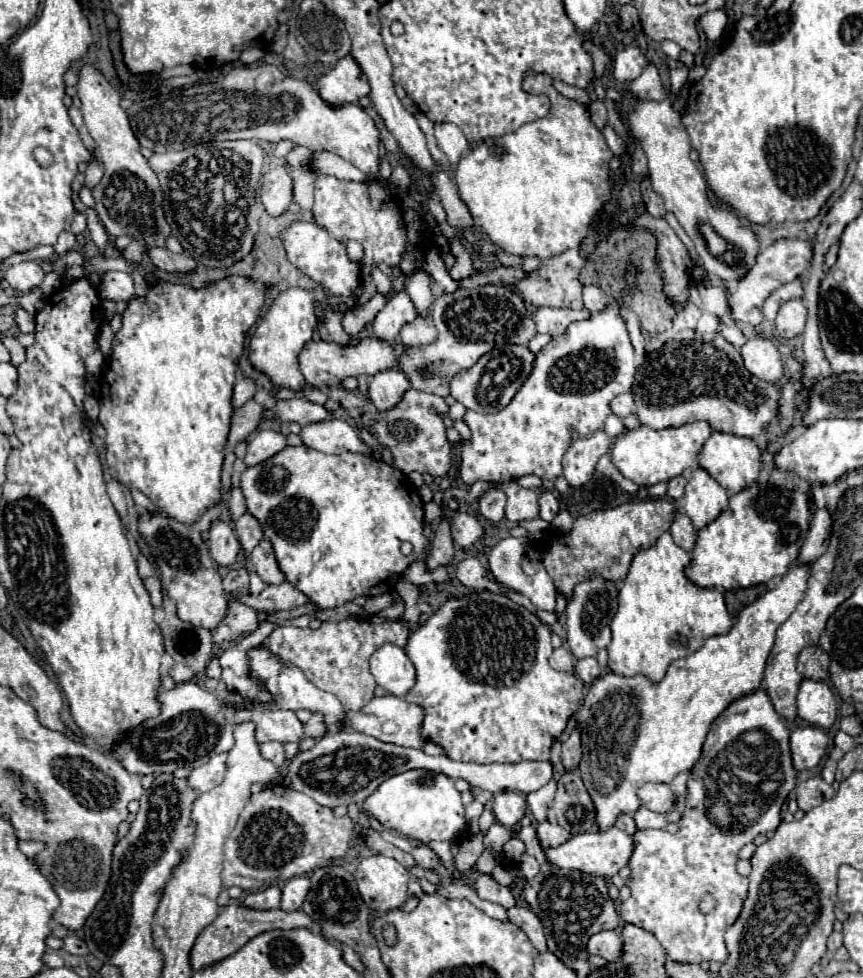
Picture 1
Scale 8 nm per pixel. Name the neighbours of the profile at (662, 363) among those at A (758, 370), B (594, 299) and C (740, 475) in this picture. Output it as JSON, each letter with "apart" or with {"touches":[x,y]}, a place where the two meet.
{"A":{"touches":[752,373]},"B":"apart","C":{"touches":[736,434]}}

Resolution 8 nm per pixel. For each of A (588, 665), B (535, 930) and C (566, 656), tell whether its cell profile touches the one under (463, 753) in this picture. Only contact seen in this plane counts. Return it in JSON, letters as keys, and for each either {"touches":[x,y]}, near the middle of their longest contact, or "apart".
{"A":{"touches":[580,679]},"B":"apart","C":{"touches":[554,667]}}

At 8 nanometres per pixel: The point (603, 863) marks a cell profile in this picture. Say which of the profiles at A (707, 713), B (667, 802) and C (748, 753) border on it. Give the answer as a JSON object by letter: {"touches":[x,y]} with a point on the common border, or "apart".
{"A":{"touches":[604,830]},"B":"apart","C":{"touches":[633,849]}}

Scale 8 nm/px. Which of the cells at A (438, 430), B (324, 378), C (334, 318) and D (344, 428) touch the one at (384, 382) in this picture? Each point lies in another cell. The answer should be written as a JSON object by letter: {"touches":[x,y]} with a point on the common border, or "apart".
{"A":{"touches":[394,405]},"B":{"touches":[383,369]},"C":"apart","D":"apart"}

